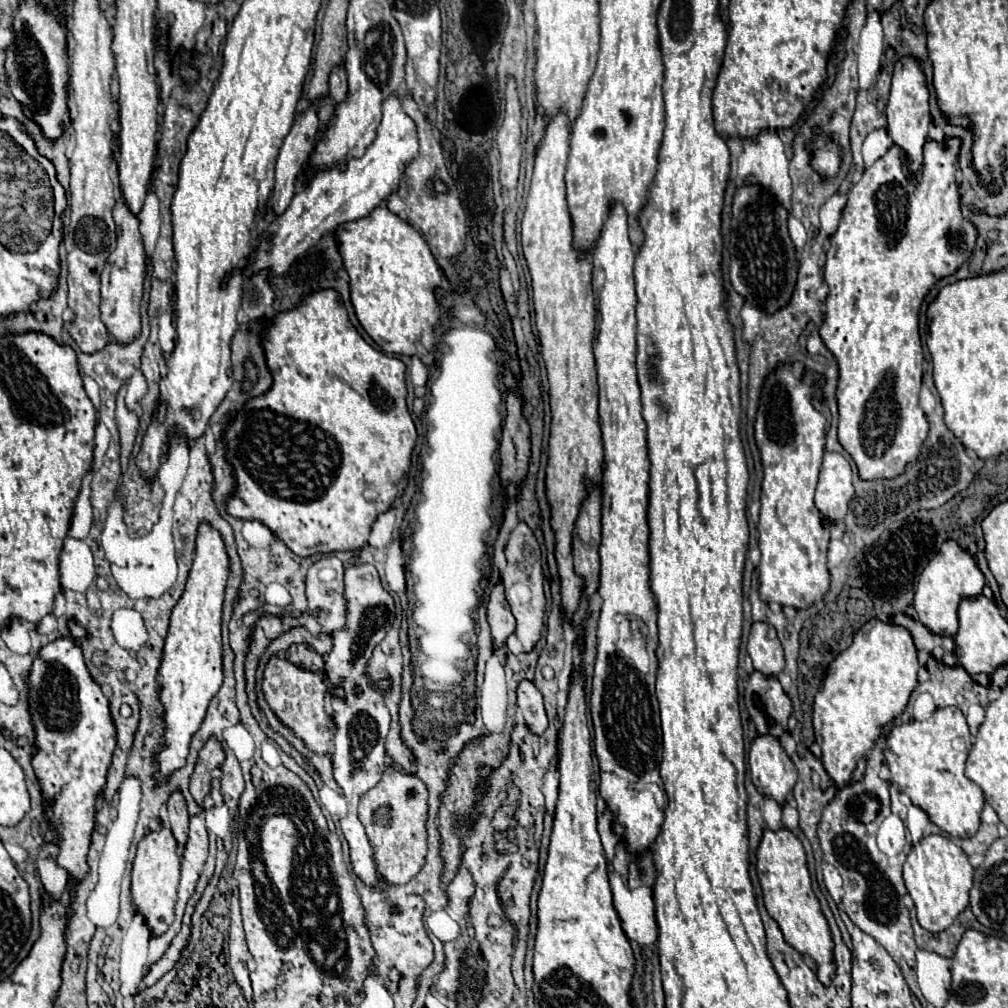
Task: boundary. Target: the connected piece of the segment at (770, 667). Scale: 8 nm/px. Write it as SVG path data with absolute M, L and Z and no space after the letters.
M753 622L751 632L749 632L747 652L753 660L755 670L759 670L763 674L777 676L785 666L783 648L777 638L777 632L767 622Z

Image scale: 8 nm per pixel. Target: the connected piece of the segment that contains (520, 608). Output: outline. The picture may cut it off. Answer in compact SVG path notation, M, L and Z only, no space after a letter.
M519 522L519 526L511 532L507 548L507 568L503 570L501 578L505 584L505 596L511 604L513 616L517 620L517 638L523 644L523 650L529 652L535 642L541 636L543 628L543 612L545 612L545 594L543 594L543 572L541 572L541 550L539 544L531 532L531 528L525 522Z

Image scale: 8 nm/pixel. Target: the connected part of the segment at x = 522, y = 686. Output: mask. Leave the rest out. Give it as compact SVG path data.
M521 680L517 688L517 706L523 712L527 726L541 734L547 728L547 716L543 708L543 698L531 680Z

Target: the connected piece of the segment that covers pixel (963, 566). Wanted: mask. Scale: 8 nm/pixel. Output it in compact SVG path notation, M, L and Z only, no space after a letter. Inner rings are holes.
M945 540L941 550L933 556L933 560L919 576L919 586L915 590L915 600L913 600L917 618L935 634L955 636L959 628L959 618L957 618L959 602L963 598L979 596L983 586L985 586L985 576L979 570L977 560L967 550L963 550L957 544L957 540Z

